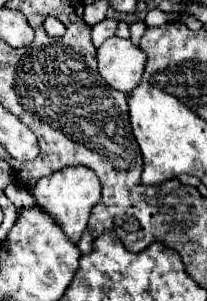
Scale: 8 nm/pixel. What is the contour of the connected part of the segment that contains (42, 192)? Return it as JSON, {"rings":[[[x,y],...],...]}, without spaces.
{"rings":[[[68,166],[68,168],[56,172],[52,176],[46,176],[42,180],[38,180],[38,184],[30,190],[30,194],[34,196],[36,206],[42,208],[64,230],[68,240],[78,244],[82,232],[86,230],[92,208],[102,198],[102,184],[90,168],[86,168],[86,166]]]}

